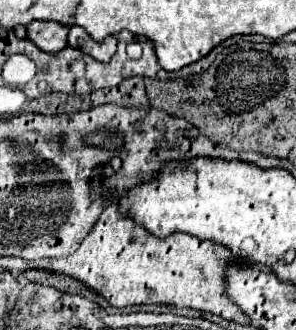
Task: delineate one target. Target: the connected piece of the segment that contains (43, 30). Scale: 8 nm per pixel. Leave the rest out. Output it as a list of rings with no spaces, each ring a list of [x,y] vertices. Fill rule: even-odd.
[[[32,21],[28,27],[28,39],[32,43],[36,43],[36,47],[40,47],[46,53],[58,53],[66,47],[66,35],[68,29],[60,23],[52,23],[52,21]]]

